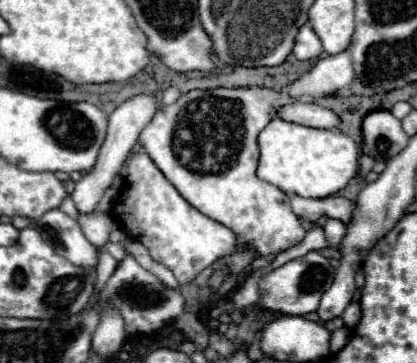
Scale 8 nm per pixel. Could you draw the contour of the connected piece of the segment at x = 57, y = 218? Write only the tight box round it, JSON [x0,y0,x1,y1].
[36,209,98,273]

